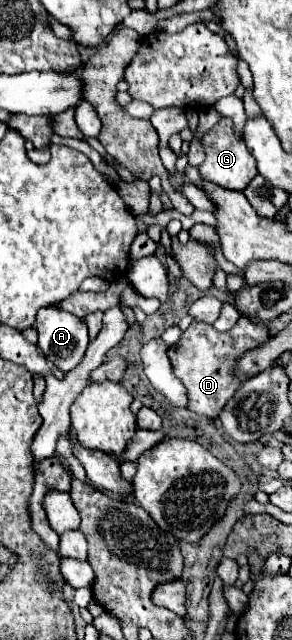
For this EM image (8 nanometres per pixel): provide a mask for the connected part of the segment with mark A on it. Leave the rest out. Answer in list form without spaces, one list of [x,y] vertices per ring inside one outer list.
[[[44,307],[36,315],[36,331],[38,347],[64,373],[82,361],[88,347],[88,327],[82,319],[66,311],[56,311],[56,307]]]

